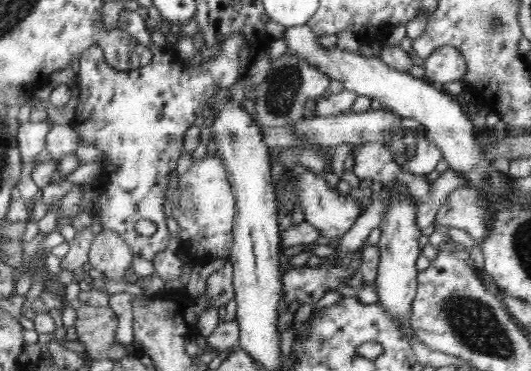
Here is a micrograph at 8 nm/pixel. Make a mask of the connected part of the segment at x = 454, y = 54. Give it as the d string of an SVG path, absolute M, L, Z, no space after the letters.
M443 46L424 59L425 78L438 87L459 81L467 74L465 57L457 48Z

